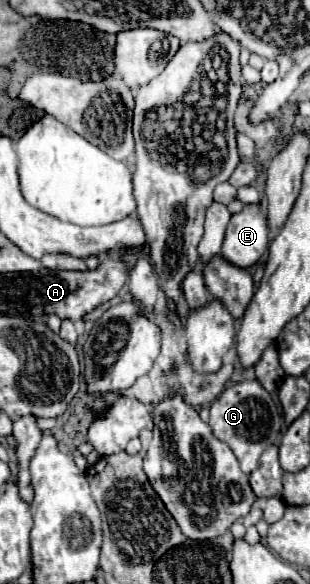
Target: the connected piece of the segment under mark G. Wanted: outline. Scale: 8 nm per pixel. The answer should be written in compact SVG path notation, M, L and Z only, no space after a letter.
M241 381L229 385L209 407L209 427L213 435L231 447L241 471L247 475L259 465L261 453L279 441L281 425L283 421L277 413L277 405L259 381Z

